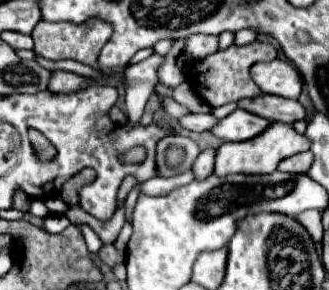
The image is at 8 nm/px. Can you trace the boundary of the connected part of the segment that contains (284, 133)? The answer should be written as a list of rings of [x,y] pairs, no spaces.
[[[273,123],[269,129],[265,129],[261,135],[249,139],[249,141],[243,141],[243,143],[225,143],[217,149],[217,155],[215,155],[215,169],[213,173],[223,177],[223,175],[229,175],[229,173],[243,173],[243,175],[269,175],[271,171],[277,169],[279,161],[291,157],[291,155],[297,155],[297,153],[303,153],[309,149],[309,141],[305,135],[299,135],[295,133],[293,125],[287,125],[287,123]]]

